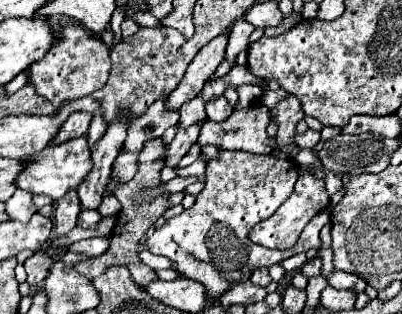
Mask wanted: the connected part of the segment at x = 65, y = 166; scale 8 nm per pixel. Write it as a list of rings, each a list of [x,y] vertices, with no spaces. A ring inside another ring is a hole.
[[[85,136],[67,140],[65,144],[59,144],[59,146],[47,146],[45,152],[39,152],[37,156],[29,156],[29,158],[33,160],[33,164],[29,164],[29,168],[25,168],[25,174],[17,176],[17,186],[31,194],[49,196],[49,198],[53,198],[53,202],[57,202],[69,190],[75,190],[93,170],[91,150],[87,146]]]

